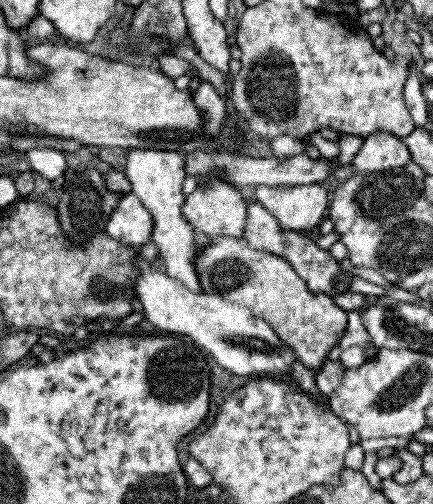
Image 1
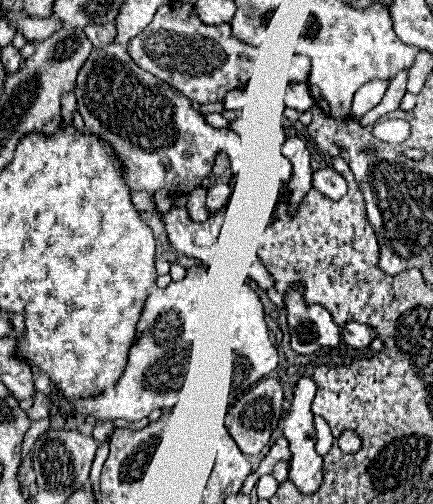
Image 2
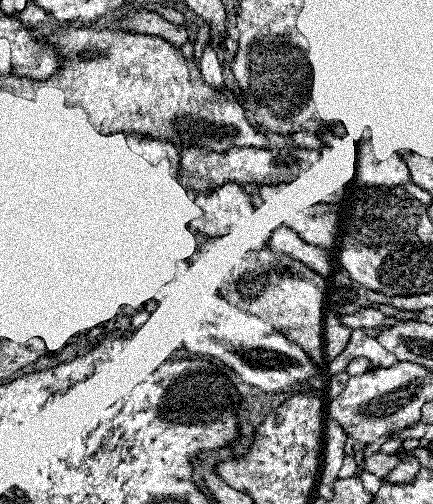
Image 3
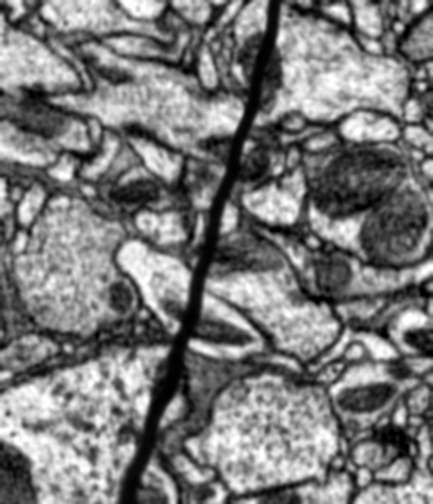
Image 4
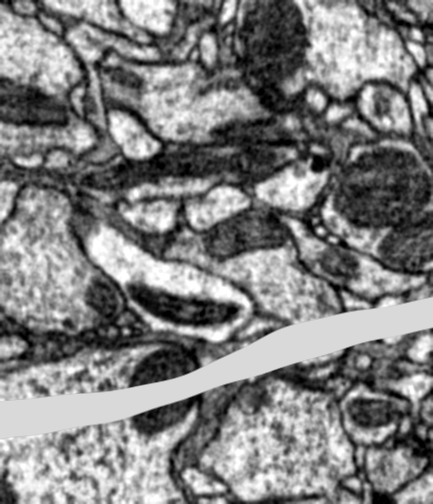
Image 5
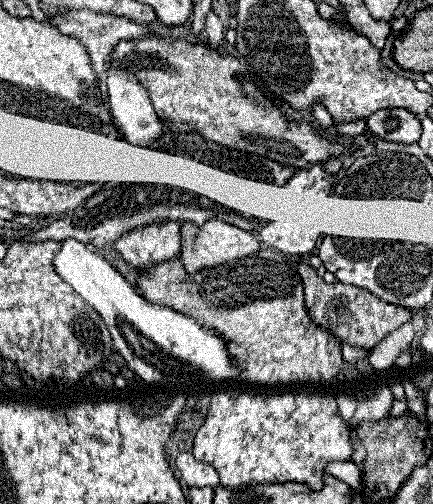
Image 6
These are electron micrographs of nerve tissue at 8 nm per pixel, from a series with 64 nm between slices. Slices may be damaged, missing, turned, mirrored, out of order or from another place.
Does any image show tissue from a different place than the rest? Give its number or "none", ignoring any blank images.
2

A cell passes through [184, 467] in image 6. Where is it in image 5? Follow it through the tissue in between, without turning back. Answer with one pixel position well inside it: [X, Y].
[204, 485]

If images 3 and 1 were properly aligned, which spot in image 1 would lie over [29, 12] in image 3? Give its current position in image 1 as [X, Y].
[30, 22]

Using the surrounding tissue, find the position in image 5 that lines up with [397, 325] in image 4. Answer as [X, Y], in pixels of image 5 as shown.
[406, 341]

